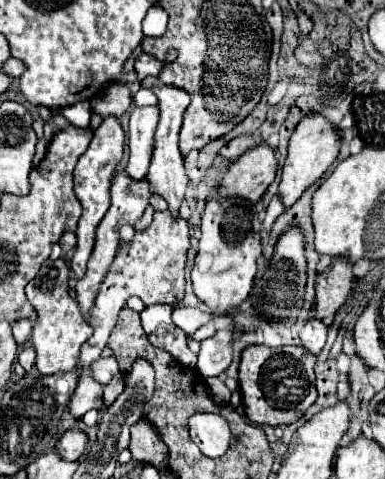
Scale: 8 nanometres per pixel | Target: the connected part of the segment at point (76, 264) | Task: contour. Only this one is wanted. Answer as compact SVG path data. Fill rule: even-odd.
M108 117L102 121L102 125L94 131L94 137L86 149L86 153L80 155L78 163L76 163L76 169L74 169L74 193L76 197L80 199L82 203L82 217L78 221L78 229L76 229L76 253L72 257L72 271L76 273L78 279L84 277L86 273L86 263L92 255L92 249L94 249L94 237L96 237L96 227L98 223L102 221L102 217L106 215L108 207L110 207L110 179L122 159L122 149L124 149L124 141L126 141L126 135L124 135L124 129L122 125L118 123L116 117Z

